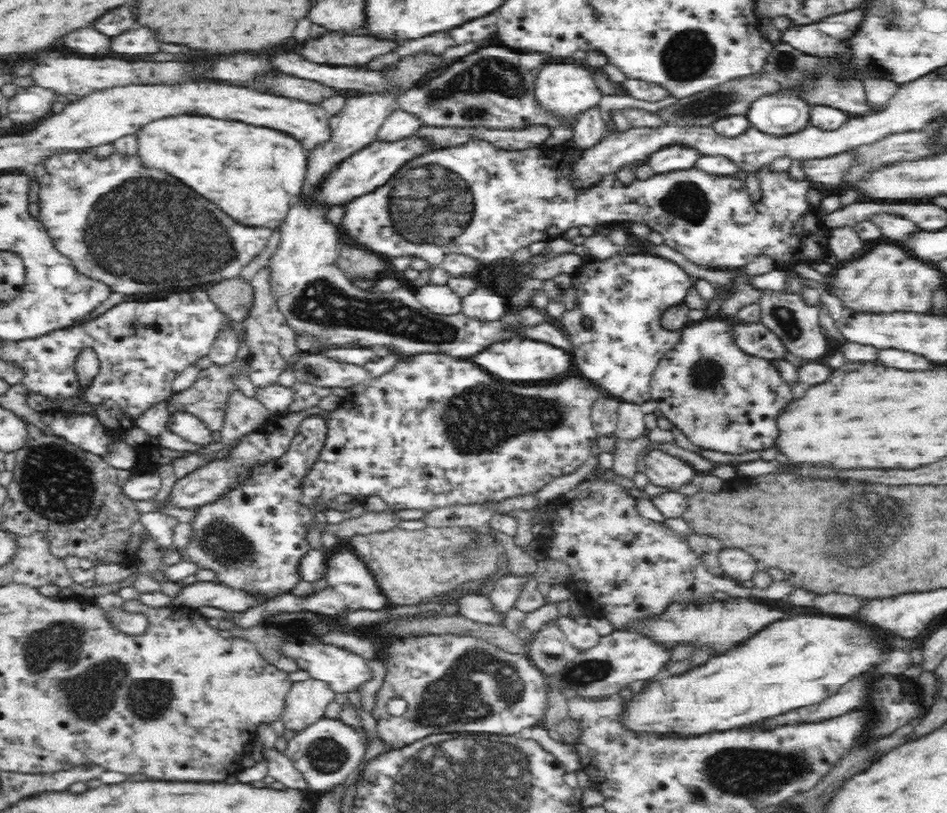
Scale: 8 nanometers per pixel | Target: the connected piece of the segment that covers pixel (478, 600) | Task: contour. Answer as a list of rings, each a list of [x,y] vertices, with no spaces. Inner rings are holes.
[[[467,593],[458,600],[461,602],[461,606],[458,608],[461,616],[479,624],[505,626],[507,616],[502,611],[498,611],[486,595]]]

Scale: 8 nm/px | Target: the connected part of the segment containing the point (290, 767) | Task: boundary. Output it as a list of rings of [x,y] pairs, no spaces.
[[[260,747],[260,752],[262,752],[263,758],[267,758],[268,776],[276,778],[284,786],[299,788],[309,792],[302,773],[294,767],[293,760],[286,756],[285,751],[280,752],[276,748]]]

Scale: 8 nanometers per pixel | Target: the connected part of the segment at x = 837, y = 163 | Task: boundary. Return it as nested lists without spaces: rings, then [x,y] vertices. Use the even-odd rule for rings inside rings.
[[[847,152],[830,155],[826,158],[803,160],[800,168],[806,175],[808,183],[822,184],[824,188],[832,188],[840,184],[847,168],[853,163],[853,156]]]

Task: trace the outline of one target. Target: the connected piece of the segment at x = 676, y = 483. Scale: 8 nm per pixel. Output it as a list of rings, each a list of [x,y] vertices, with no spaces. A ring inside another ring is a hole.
[[[660,448],[647,452],[643,459],[645,469],[641,480],[666,487],[669,490],[678,490],[681,486],[689,484],[698,472],[686,461]]]

